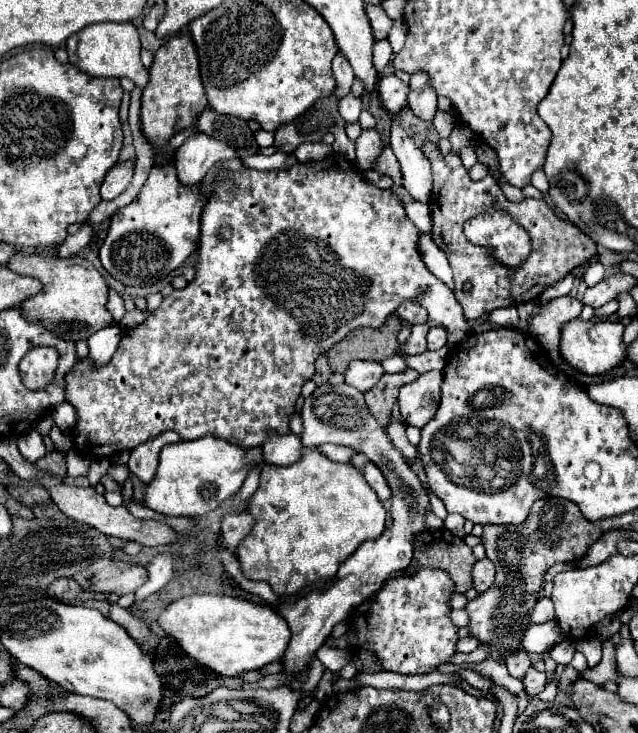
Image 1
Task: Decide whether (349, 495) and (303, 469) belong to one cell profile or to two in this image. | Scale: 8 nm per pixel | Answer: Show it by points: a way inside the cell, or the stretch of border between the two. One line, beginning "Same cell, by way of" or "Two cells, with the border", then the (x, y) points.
Same cell, by way of (327, 477)

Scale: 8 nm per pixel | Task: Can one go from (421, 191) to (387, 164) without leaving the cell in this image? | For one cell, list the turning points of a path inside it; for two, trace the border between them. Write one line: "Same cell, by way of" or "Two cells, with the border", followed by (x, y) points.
Two cells, with the border (390, 145), (401, 168), (402, 185)

